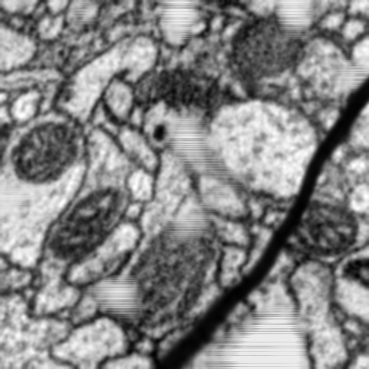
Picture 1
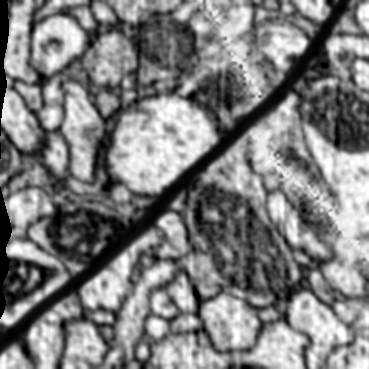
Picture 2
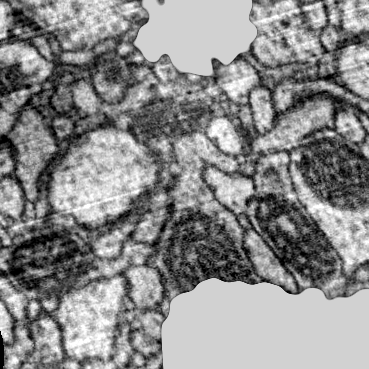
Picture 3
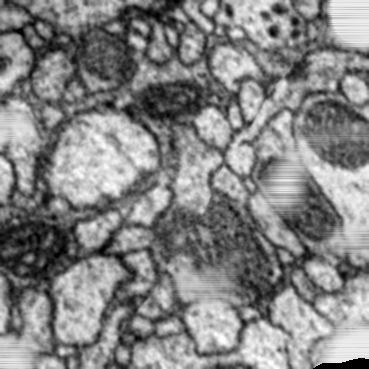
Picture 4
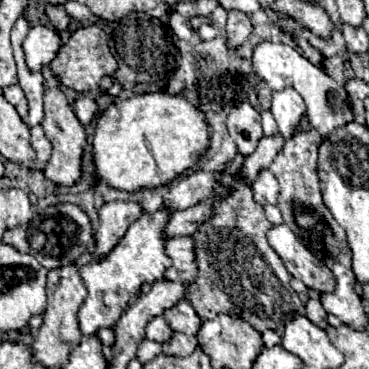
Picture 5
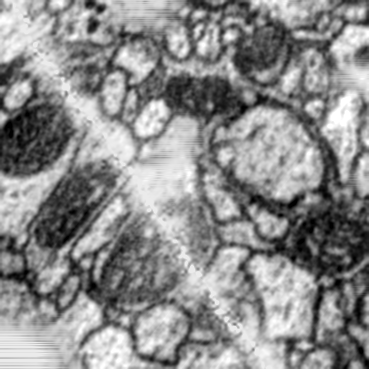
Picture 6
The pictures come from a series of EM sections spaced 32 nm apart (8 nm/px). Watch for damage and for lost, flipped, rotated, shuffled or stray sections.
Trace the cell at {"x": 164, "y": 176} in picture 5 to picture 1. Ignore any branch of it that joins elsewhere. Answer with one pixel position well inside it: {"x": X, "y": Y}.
{"x": 266, "y": 148}

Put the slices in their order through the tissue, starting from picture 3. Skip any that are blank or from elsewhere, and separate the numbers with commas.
3, 6, 4, 2, 1, 5

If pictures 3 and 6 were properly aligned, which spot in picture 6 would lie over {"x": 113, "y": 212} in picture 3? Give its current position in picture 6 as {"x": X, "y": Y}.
{"x": 264, "y": 192}

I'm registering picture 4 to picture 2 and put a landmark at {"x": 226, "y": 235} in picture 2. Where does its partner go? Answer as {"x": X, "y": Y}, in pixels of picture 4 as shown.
{"x": 208, "y": 236}

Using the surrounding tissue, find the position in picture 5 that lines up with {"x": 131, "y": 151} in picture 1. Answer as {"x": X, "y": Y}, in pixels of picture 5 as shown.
{"x": 273, "y": 155}

